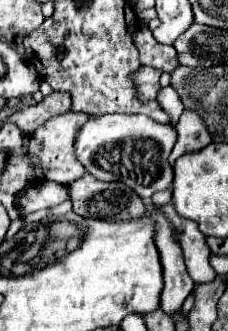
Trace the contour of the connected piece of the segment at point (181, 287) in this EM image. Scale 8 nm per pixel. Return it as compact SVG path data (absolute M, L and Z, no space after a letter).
M161 212L151 214L157 230L157 248L161 252L161 264L163 264L163 280L165 288L161 292L161 308L165 314L179 312L185 298L193 290L193 280L189 278L183 262L181 246L173 240L173 226Z

